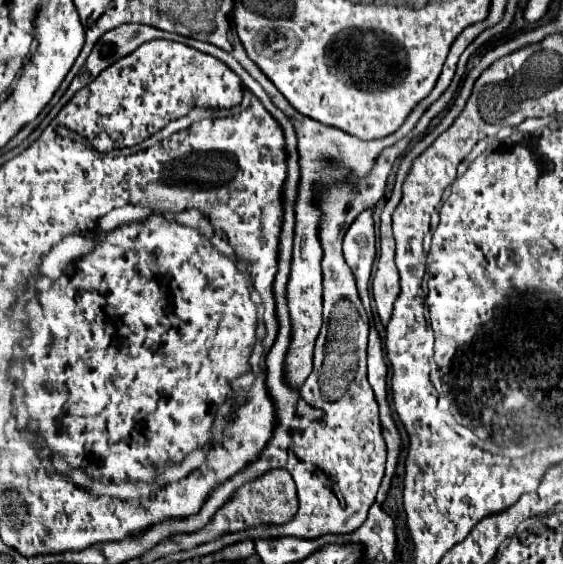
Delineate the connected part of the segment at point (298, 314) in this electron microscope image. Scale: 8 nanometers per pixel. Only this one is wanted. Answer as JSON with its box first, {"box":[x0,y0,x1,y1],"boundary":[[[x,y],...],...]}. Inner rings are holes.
{"box":[234,52,406,388],"boundary":[[[234,52],[234,58],[242,64],[242,68],[248,74],[254,76],[254,80],[258,80],[262,84],[262,88],[270,94],[272,102],[284,112],[282,130],[284,130],[284,124],[292,120],[292,124],[296,126],[296,134],[298,134],[302,178],[300,178],[300,194],[296,200],[294,258],[292,258],[292,274],[290,274],[290,282],[288,282],[288,306],[290,306],[290,316],[292,316],[292,344],[290,344],[290,352],[286,356],[286,378],[288,378],[288,382],[292,382],[298,388],[312,372],[312,350],[314,350],[314,342],[320,332],[320,326],[322,326],[322,272],[320,272],[322,248],[320,248],[320,236],[318,236],[318,226],[320,226],[320,216],[322,216],[320,196],[326,188],[328,178],[338,182],[338,178],[336,178],[338,168],[348,170],[348,182],[352,186],[356,182],[360,182],[362,178],[370,176],[376,156],[380,156],[380,152],[384,148],[396,144],[396,140],[404,138],[406,134],[400,128],[386,138],[366,142],[366,140],[358,140],[356,136],[350,136],[338,128],[330,128],[316,120],[310,120],[310,118],[302,116],[300,112],[296,112],[288,104],[288,100],[284,100],[284,96],[280,96],[280,92],[276,92],[276,88],[272,88],[272,82],[266,80],[264,72],[260,72],[260,68],[246,56],[246,52]],[[326,170],[330,170],[330,174],[326,174]]]}

